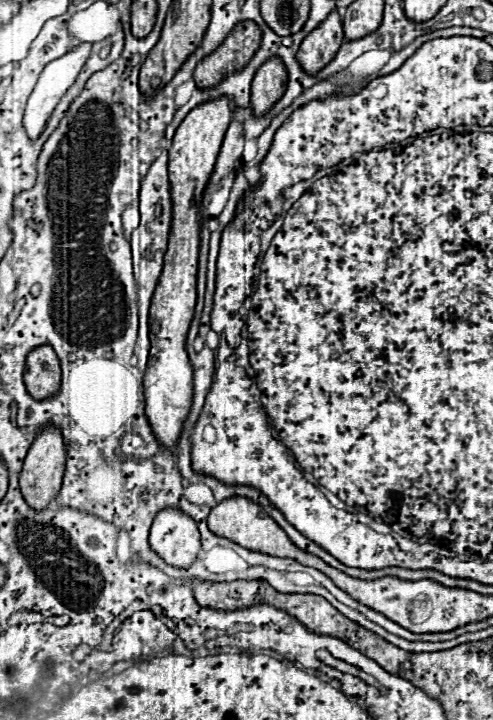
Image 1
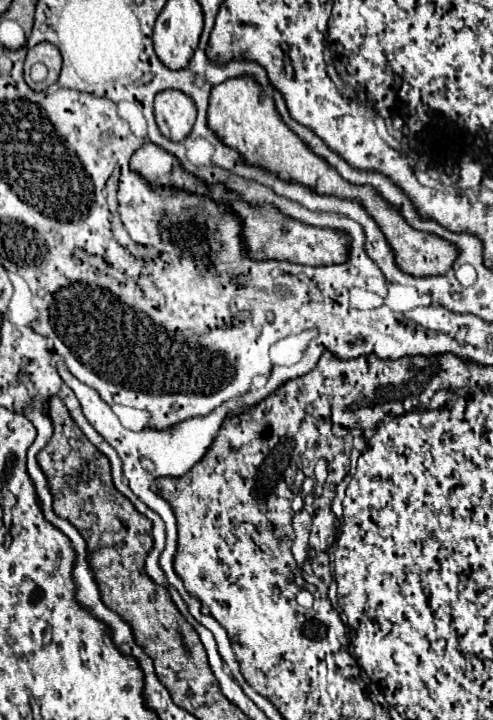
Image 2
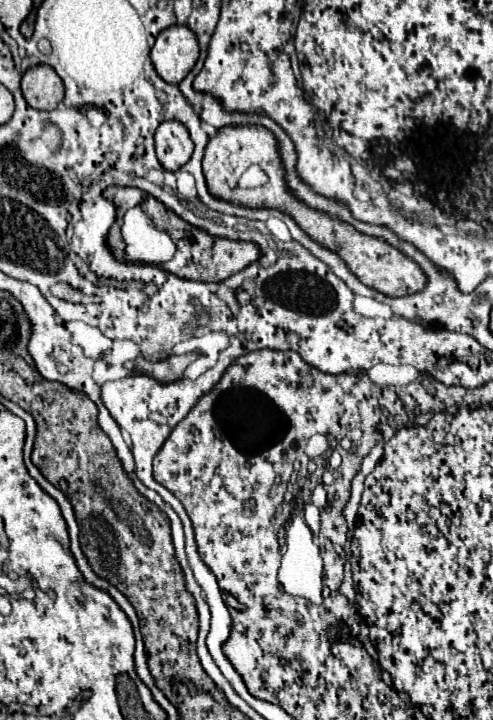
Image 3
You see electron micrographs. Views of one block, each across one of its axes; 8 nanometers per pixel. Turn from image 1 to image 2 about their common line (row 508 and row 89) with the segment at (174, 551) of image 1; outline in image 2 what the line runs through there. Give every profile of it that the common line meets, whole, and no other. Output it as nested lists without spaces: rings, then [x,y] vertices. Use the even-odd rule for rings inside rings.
[[[162,90],[154,98],[154,116],[160,132],[170,140],[184,140],[196,120],[194,100],[180,90]]]

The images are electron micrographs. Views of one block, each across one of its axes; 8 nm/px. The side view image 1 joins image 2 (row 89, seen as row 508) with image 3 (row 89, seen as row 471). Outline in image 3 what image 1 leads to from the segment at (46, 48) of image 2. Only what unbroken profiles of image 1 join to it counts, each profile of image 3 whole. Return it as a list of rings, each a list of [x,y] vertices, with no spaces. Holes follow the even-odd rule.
[[[52,66],[30,68],[22,76],[22,94],[36,110],[54,110],[64,100],[64,84]]]

